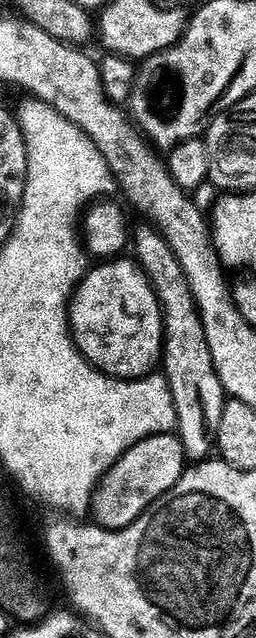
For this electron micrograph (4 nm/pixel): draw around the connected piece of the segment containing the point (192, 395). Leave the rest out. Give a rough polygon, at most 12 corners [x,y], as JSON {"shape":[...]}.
{"shape":[[155,226],[135,262],[164,312],[162,371],[191,462],[215,452],[228,396],[194,294]]}

